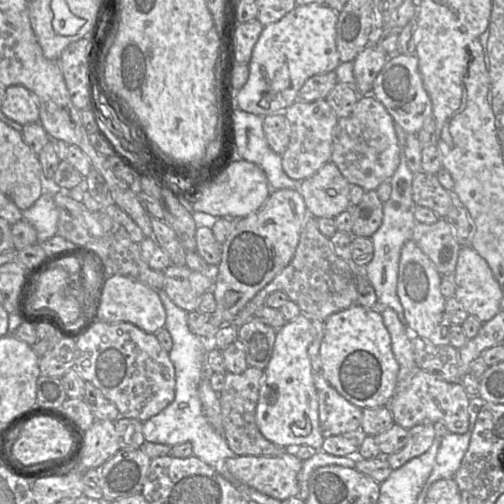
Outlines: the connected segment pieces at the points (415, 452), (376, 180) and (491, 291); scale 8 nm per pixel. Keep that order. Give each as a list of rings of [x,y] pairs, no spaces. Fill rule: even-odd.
[[[431,423],[414,426],[408,431],[409,440],[406,446],[399,452],[385,456],[393,470],[427,452],[436,438],[434,425]]]
[[[372,94],[360,96],[349,117],[339,118],[333,132],[333,162],[351,185],[368,191],[389,181],[400,164],[400,146],[394,120],[383,104]]]
[[[462,246],[455,272],[455,298],[482,323],[501,310],[503,293],[487,261],[472,246]]]

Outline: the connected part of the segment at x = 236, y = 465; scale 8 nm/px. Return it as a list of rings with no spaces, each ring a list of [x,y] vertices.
[[[287,450],[279,456],[238,455],[225,461],[227,470],[239,481],[259,491],[262,494],[283,501],[289,497],[298,497],[298,474],[303,461],[294,453]]]

